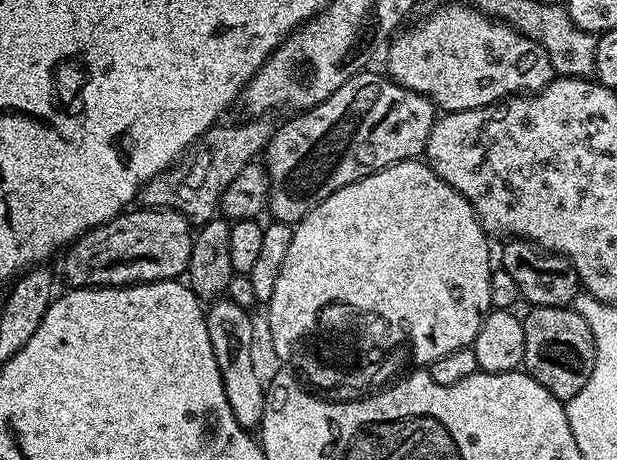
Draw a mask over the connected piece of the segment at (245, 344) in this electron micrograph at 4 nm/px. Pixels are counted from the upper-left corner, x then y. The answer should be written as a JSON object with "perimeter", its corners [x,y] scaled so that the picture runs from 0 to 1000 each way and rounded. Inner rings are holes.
{"perimeter":[[[350,648],[334,663],[335,689],[332,709],[339,717],[339,743],[345,743],[345,770],[352,778],[352,796],[358,804],[358,822],[365,839],[365,865],[371,865],[376,876],[378,909],[397,933],[418,933],[429,900],[429,826],[420,820],[420,809],[413,802],[413,704],[407,698],[407,678],[394,670],[373,648]]]}

